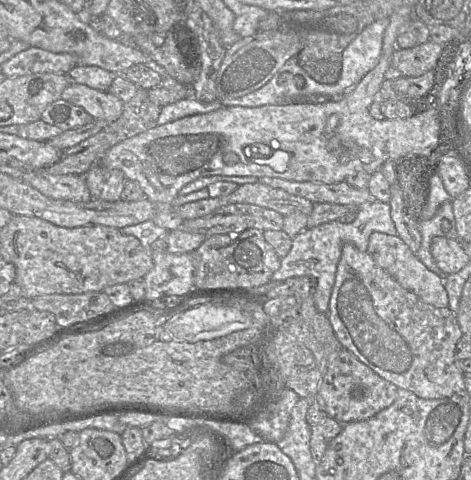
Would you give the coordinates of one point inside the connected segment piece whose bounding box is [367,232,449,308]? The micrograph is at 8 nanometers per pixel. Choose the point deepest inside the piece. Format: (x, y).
(389, 252)

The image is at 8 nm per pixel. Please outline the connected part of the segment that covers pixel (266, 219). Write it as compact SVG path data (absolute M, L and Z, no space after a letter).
M246 203L222 206L200 218L184 220L181 230L206 237L239 234L247 229L282 230L284 216L280 213Z

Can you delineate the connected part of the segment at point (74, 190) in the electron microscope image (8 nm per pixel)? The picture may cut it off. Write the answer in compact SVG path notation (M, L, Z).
M41 170L27 177L25 182L52 199L75 202L87 202L91 199L85 179L81 175L52 175Z

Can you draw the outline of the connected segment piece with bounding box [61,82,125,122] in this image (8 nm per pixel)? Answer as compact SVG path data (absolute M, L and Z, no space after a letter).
M76 82L70 83L61 98L82 107L96 120L114 122L123 113L125 103L111 93L99 91Z

